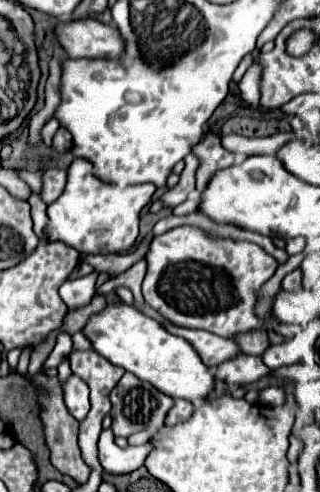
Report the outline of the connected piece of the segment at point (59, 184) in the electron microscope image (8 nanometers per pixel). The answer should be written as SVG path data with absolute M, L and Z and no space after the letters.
M51 168L45 171L43 175L43 186L40 193L41 199L49 205L53 203L65 188L67 181L67 170Z

